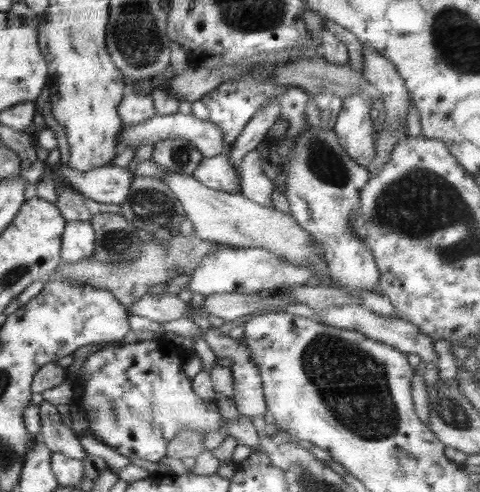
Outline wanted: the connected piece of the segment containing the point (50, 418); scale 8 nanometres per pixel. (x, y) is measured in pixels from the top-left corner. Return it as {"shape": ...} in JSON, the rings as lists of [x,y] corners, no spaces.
{"shape":[[[47,401],[40,404],[40,440],[53,453],[66,454],[68,458],[84,461],[88,453],[79,441],[79,434],[64,425],[55,407]]]}

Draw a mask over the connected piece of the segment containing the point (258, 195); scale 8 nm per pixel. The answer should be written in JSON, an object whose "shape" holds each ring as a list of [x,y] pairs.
{"shape":[[[256,149],[244,155],[238,165],[241,193],[262,206],[274,207],[273,184],[264,174],[261,157]]]}

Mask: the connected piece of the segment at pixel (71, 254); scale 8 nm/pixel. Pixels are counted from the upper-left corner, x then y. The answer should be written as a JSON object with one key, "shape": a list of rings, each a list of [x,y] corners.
{"shape":[[[68,221],[62,233],[60,263],[74,263],[93,254],[95,232],[89,221]]]}

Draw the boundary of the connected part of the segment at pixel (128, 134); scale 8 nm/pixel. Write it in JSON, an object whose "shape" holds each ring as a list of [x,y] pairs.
{"shape":[[[178,111],[173,114],[156,114],[156,116],[152,116],[152,118],[149,118],[146,122],[136,125],[137,126],[125,126],[121,139],[118,140],[118,152],[122,153],[125,148],[128,147],[137,150],[141,146],[150,143],[154,144],[168,138],[179,137],[190,140],[190,142],[202,153],[204,158],[212,158],[213,156],[220,154],[224,148],[226,148],[224,141],[222,140],[224,134],[216,123],[212,122],[210,119],[200,120],[197,117],[194,117],[192,113],[183,114]]]}

